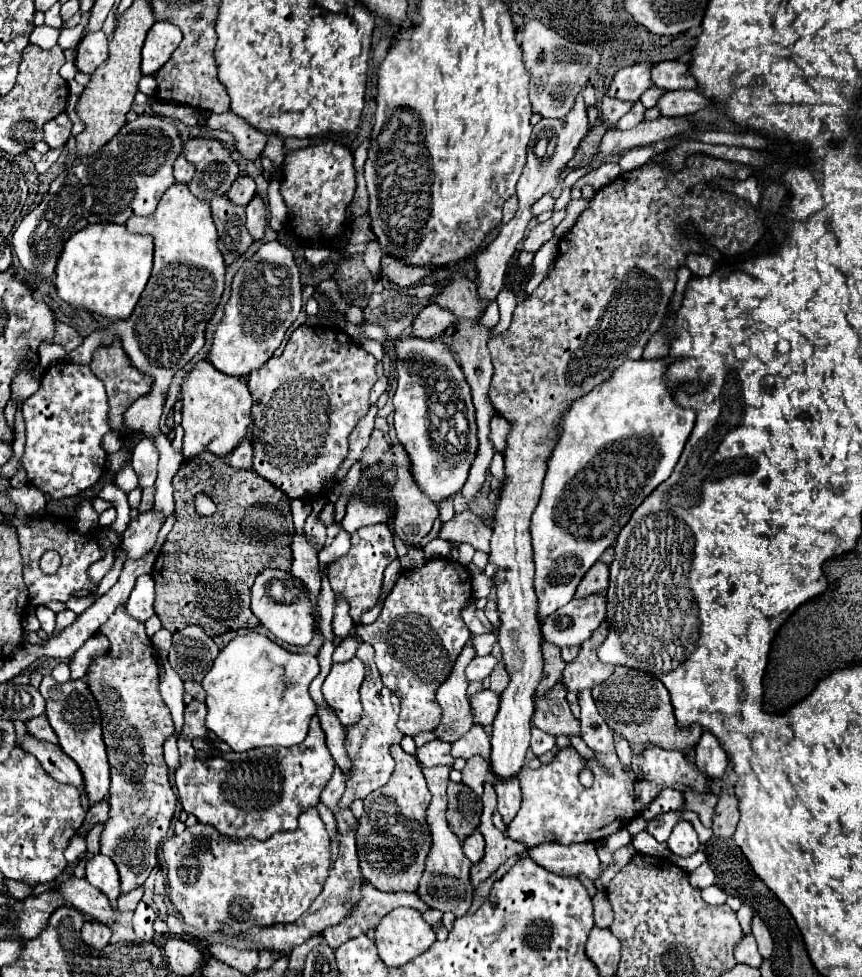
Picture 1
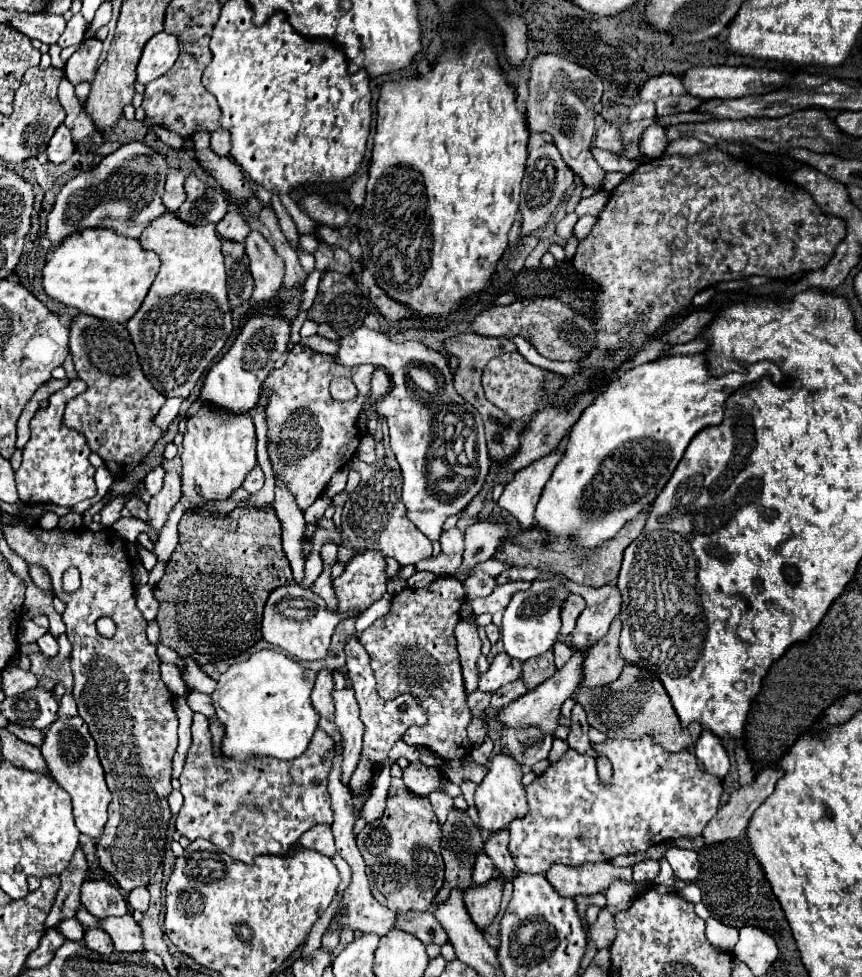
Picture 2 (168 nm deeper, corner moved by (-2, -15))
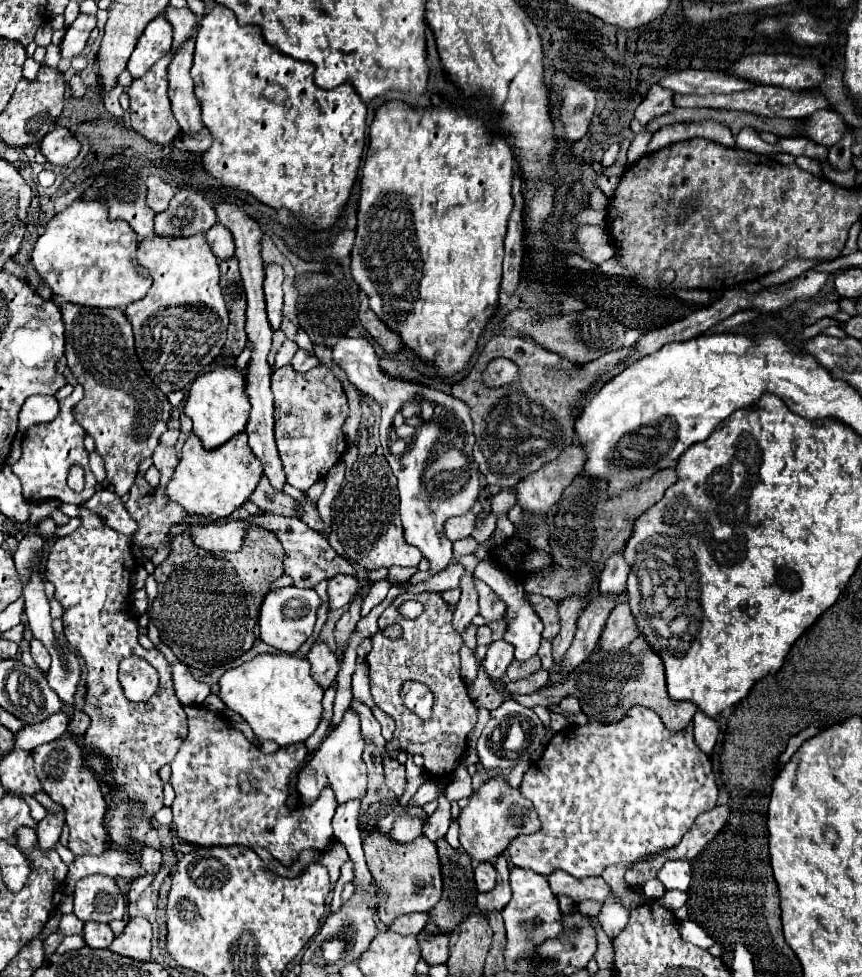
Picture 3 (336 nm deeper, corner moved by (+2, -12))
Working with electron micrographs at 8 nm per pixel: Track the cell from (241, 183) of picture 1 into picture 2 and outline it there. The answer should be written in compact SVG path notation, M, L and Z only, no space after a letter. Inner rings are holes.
M230 209L222 221L216 223L216 233L226 237L226 239L232 239L232 241L240 241L244 243L246 235L250 233L250 225L246 221L246 217L238 211L238 209Z

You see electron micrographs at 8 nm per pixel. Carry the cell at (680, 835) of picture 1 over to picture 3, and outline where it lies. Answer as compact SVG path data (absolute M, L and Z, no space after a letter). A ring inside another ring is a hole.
M686 860L666 862L656 878L660 880L660 884L666 890L682 890L684 892L690 884L690 878L692 878L690 876L690 862L686 862Z

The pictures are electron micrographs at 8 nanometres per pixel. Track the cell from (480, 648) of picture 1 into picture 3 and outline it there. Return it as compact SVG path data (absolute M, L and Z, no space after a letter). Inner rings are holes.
M466 646L460 648L460 668L462 668L462 678L466 684L470 684L474 678L476 678L476 672L478 672L478 664L476 664L476 658L474 658L474 652Z

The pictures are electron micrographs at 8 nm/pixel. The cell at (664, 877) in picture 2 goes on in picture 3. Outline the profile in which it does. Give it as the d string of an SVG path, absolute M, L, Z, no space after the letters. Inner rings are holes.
M650 880L648 884L644 884L644 896L646 896L648 900L658 900L660 896L664 896L664 892L666 892L666 890L660 888L660 882L658 882L658 880Z

